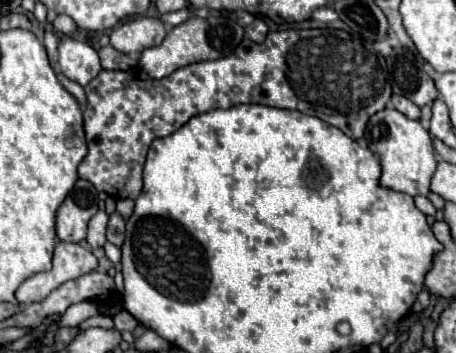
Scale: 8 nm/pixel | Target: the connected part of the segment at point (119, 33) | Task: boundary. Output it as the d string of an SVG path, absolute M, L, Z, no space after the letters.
M132 18L126 24L118 24L110 32L110 44L124 54L138 54L146 48L160 46L166 36L166 28L158 18Z

